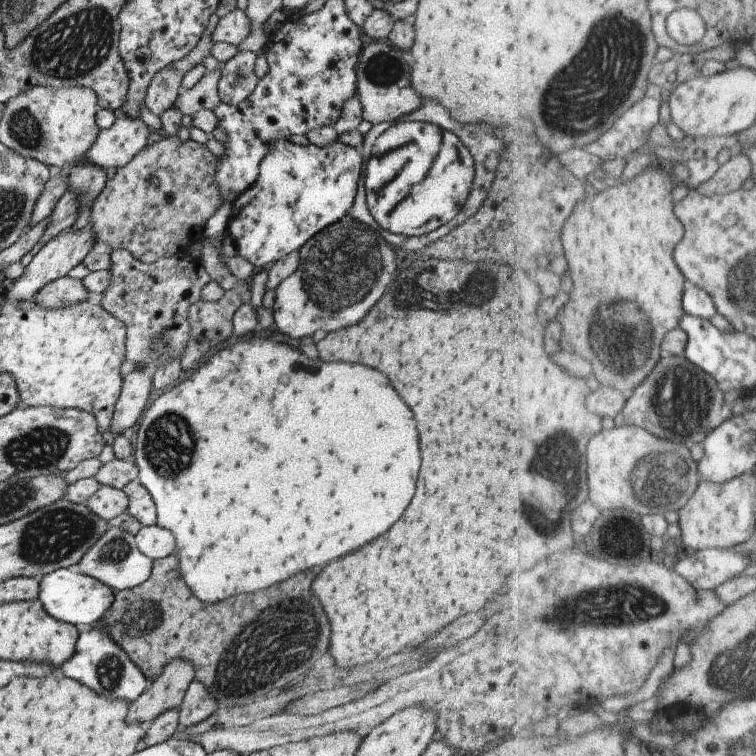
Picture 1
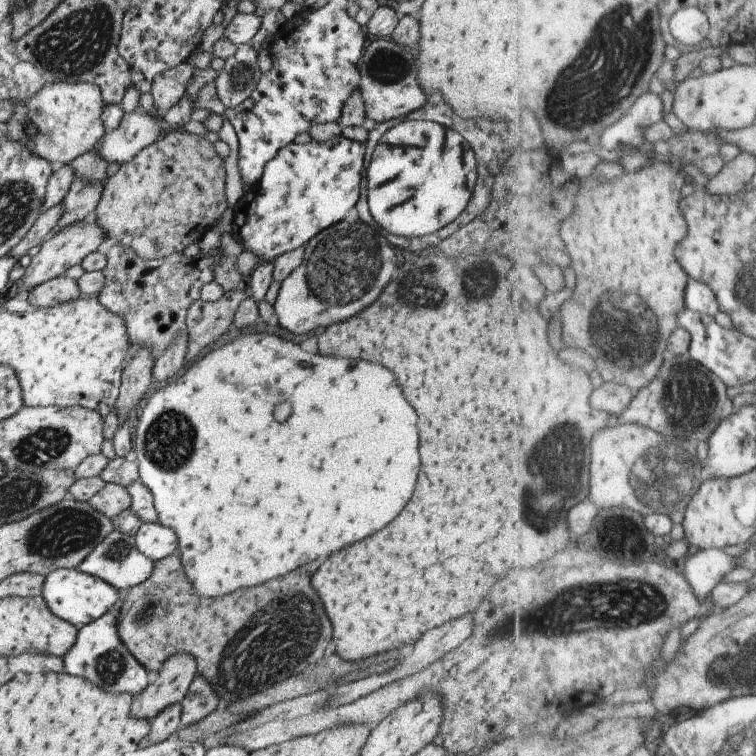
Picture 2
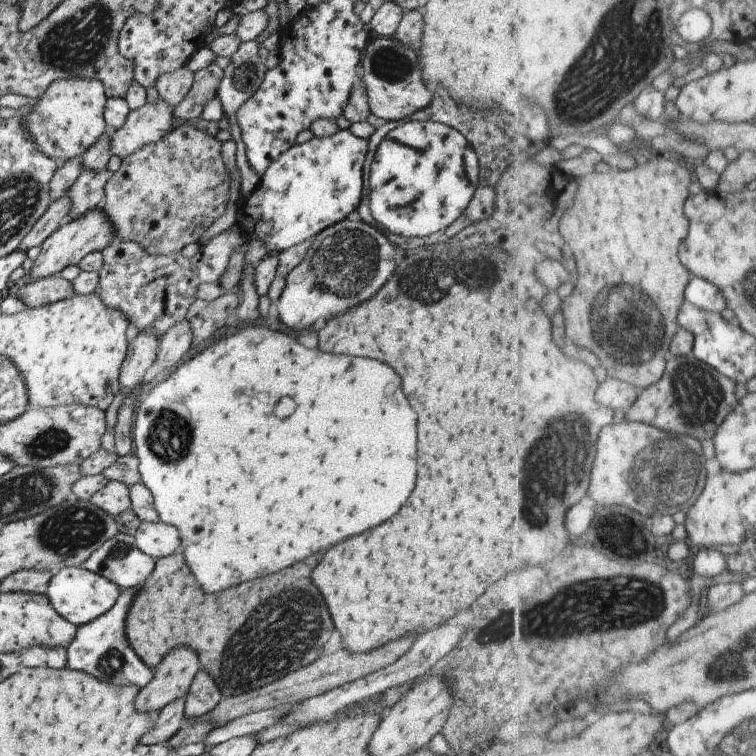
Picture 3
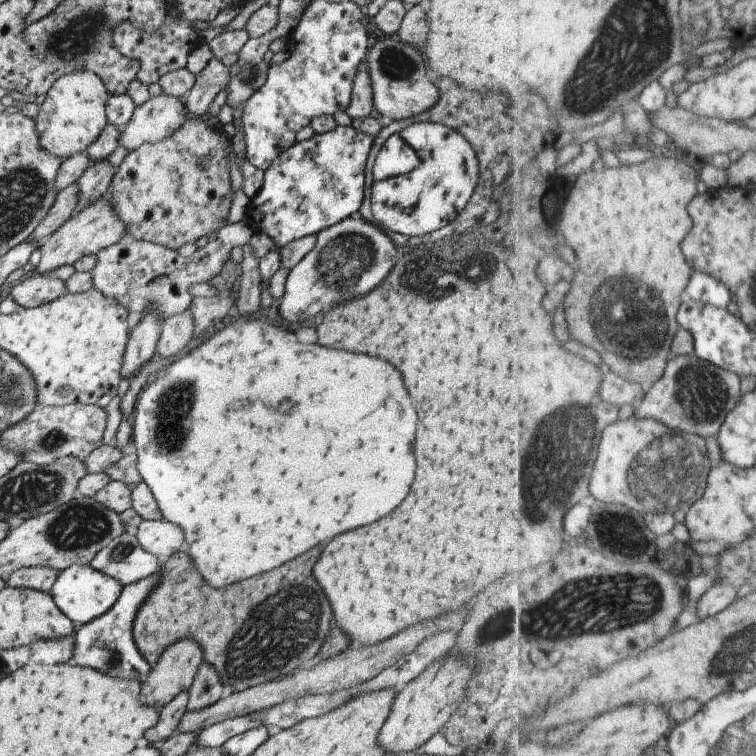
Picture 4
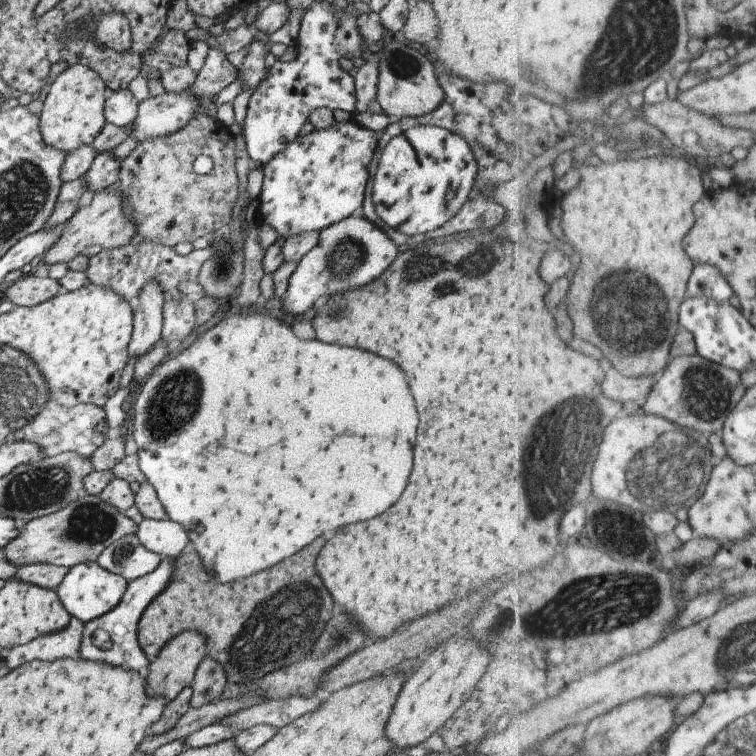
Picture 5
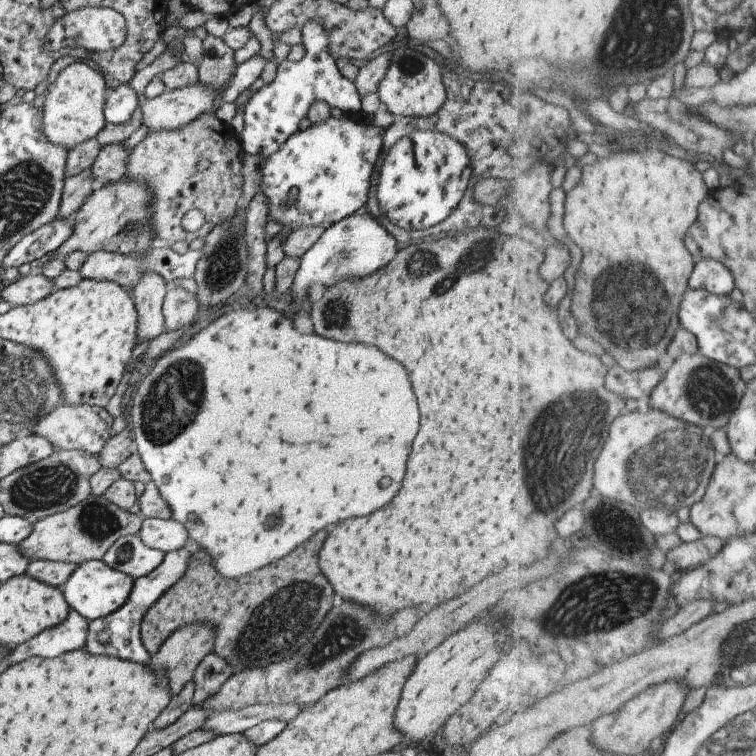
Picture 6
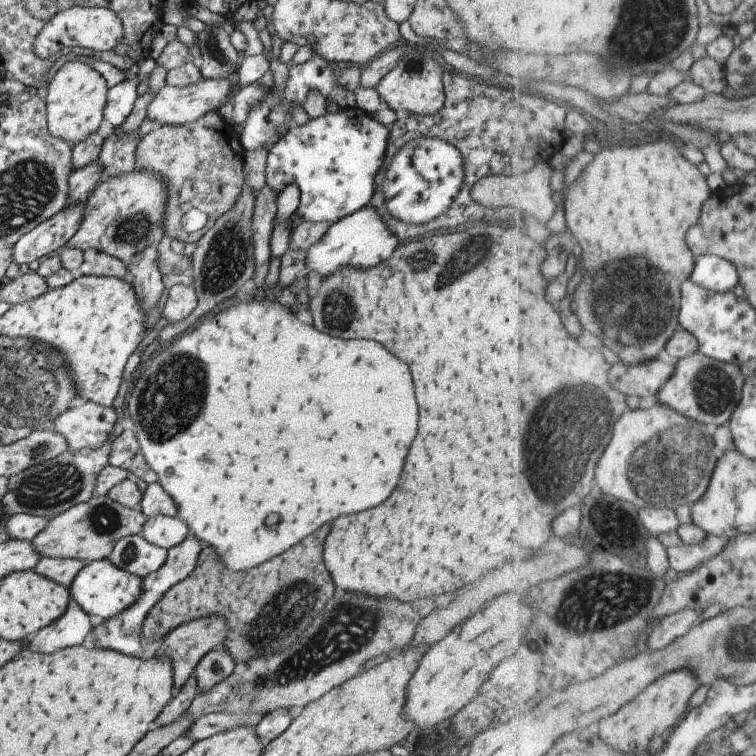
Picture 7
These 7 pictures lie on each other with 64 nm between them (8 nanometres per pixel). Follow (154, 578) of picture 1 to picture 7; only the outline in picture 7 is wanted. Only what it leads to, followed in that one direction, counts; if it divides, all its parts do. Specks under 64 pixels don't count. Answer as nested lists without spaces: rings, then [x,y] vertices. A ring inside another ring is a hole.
[[[329,524],[321,525],[317,528],[317,532],[309,534],[309,538],[303,538],[297,546],[289,547],[285,552],[263,562],[259,568],[247,569],[243,572],[227,569],[215,550],[209,545],[204,545],[199,551],[195,568],[183,580],[166,590],[165,594],[147,611],[140,634],[145,640],[153,642],[163,638],[177,625],[199,617],[219,615],[224,618],[228,626],[221,647],[232,656],[234,662],[247,662],[257,655],[267,656],[284,650],[297,638],[299,632],[307,628],[311,618],[333,596],[333,582],[323,566],[321,552],[327,530],[329,530]]]

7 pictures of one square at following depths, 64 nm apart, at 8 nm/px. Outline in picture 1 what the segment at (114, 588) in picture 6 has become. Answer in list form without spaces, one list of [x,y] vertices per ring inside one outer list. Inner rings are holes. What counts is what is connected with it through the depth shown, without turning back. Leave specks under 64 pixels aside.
[[[74,566],[57,569],[43,575],[38,581],[38,599],[45,612],[73,626],[99,621],[114,601],[115,592],[93,577],[81,574]]]

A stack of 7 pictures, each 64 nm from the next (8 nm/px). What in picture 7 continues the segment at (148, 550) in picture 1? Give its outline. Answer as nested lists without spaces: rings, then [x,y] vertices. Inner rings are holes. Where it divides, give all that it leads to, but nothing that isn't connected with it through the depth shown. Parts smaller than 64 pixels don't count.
[[[157,515],[146,517],[139,534],[151,544],[168,549],[188,535],[188,528],[177,516]]]

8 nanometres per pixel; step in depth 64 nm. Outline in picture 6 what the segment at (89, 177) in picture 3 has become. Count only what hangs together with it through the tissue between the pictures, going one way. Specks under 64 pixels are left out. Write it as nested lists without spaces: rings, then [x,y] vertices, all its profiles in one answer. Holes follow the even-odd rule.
[[[123,143],[101,147],[90,167],[95,186],[105,186],[105,184],[120,180],[125,173],[125,160],[128,155],[129,151]]]

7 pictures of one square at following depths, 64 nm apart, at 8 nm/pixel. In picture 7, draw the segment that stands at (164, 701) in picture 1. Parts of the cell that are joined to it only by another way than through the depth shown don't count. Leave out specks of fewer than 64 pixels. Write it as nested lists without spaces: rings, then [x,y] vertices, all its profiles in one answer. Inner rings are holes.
[[[209,615],[177,625],[163,636],[163,641],[157,648],[155,655],[167,655],[170,658],[173,693],[177,692],[185,684],[186,679],[193,674],[200,658],[203,658],[210,650],[221,647],[228,631],[227,628],[223,617]]]

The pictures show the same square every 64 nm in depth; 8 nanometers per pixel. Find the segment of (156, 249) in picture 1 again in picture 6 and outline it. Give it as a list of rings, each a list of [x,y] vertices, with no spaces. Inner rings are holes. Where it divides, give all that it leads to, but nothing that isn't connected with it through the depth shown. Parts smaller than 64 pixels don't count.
[[[206,111],[199,114],[197,118],[191,120],[186,126],[177,130],[159,130],[159,132],[147,133],[147,136],[141,140],[132,150],[129,151],[127,160],[125,160],[125,180],[133,180],[143,184],[149,190],[149,228],[148,233],[153,232],[155,238],[164,240],[168,246],[175,242],[186,242],[187,236],[191,238],[193,234],[187,234],[181,228],[181,218],[187,210],[191,208],[199,208],[207,212],[205,224],[218,224],[225,222],[234,217],[234,212],[237,206],[237,200],[242,193],[242,177],[240,169],[242,162],[240,157],[243,151],[238,141],[237,135],[232,128],[227,124],[219,121],[213,114],[213,111]],[[207,159],[209,167],[207,170],[197,170],[197,162]]]

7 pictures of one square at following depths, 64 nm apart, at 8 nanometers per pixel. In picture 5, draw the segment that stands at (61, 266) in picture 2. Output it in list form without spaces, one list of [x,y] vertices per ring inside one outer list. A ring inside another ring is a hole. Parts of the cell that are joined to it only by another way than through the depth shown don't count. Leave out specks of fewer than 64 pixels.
[[[114,185],[105,190],[93,194],[91,202],[83,208],[79,208],[60,230],[57,240],[53,242],[51,248],[43,252],[41,264],[53,266],[53,264],[65,263],[71,261],[71,258],[79,256],[91,257],[98,254],[101,250],[119,248],[125,246],[129,240],[134,237],[135,226],[133,222],[125,216],[123,206],[121,206],[121,192]]]

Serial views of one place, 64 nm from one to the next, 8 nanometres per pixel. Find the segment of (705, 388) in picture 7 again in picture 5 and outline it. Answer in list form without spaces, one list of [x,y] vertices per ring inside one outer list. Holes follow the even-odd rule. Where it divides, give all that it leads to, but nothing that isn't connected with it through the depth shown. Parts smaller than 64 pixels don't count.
[[[699,353],[695,356],[678,356],[671,359],[665,374],[659,376],[643,404],[643,411],[704,434],[712,434],[723,430],[729,414],[737,408],[745,393],[746,388],[738,370],[711,362]]]

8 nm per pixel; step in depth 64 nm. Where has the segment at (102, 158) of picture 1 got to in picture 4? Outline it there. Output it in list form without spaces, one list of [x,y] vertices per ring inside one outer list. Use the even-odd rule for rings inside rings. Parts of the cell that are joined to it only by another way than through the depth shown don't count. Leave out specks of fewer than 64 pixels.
[[[159,93],[154,97],[149,97],[145,102],[136,106],[129,122],[122,128],[118,144],[124,146],[128,151],[136,149],[143,143],[156,143],[162,138],[173,134],[189,118],[183,99]]]

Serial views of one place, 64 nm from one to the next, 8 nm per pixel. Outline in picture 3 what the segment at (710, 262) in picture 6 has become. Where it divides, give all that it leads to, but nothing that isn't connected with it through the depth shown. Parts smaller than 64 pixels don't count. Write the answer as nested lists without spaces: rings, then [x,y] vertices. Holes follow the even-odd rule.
[[[694,275],[688,284],[686,300],[705,311],[719,313],[727,308],[727,299],[725,300],[721,287],[698,275]]]

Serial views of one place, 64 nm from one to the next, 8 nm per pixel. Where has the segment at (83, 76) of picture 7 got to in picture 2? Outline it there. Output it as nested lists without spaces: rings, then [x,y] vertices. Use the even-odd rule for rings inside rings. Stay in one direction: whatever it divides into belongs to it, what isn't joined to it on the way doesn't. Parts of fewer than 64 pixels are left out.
[[[86,82],[46,84],[29,98],[18,100],[14,114],[5,122],[7,136],[24,144],[32,153],[49,162],[66,165],[80,154],[93,149],[104,135],[100,119],[104,105],[97,85]]]

